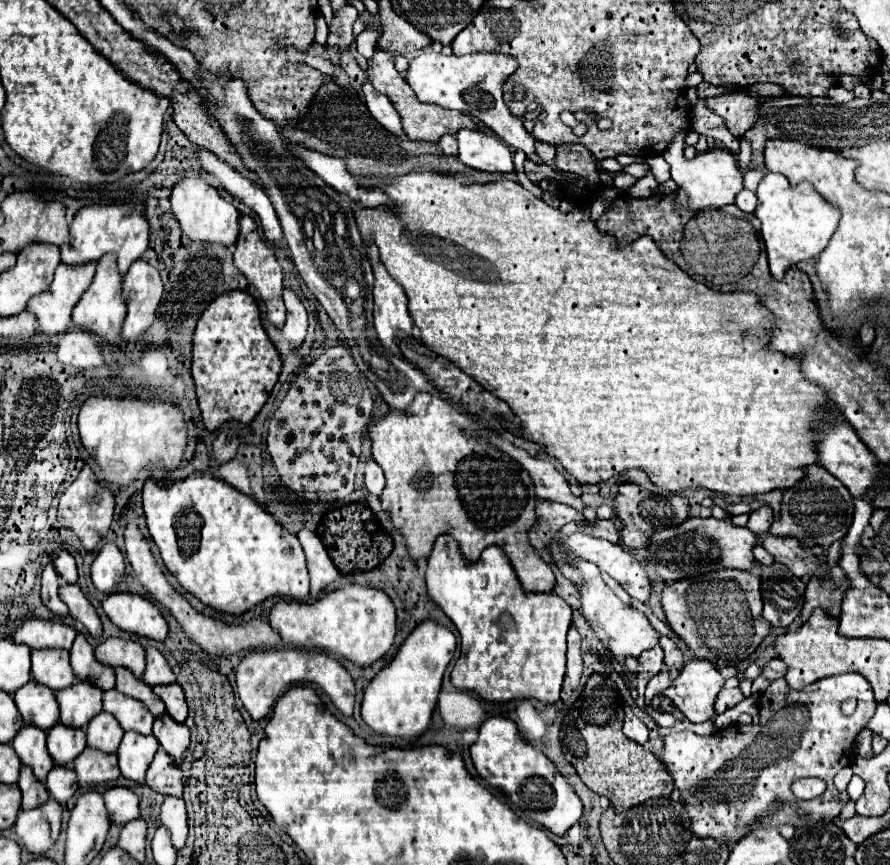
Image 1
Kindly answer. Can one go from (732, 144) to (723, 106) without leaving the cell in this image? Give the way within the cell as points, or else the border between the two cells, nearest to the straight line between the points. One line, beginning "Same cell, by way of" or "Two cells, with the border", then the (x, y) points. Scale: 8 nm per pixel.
Two cells, with the border (704, 101), (706, 108), (714, 112), (714, 114), (720, 116), (720, 118), (723, 118), (726, 128), (728, 128), (728, 130), (736, 138), (739, 139)

